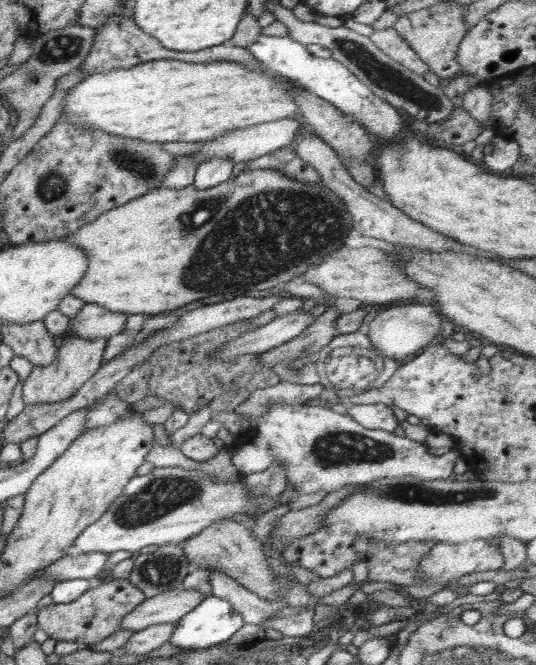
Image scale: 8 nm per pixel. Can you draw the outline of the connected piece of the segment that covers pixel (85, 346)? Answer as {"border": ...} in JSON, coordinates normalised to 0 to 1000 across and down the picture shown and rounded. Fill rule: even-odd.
{"border":[[[121,501],[108,517],[106,540],[90,550],[63,550],[60,561],[43,574],[43,603],[49,609],[84,609],[121,603],[194,547],[192,532],[200,510],[159,510]]]}

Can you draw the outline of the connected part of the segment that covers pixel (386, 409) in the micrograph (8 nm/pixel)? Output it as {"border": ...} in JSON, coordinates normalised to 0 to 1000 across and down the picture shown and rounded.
{"border":[[[713,606],[649,611],[649,624],[690,647],[718,647],[726,651],[733,651],[746,636],[731,614]]]}

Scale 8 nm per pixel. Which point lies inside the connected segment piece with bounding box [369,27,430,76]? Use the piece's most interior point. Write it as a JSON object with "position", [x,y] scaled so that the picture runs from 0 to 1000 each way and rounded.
{"position":[722,60]}

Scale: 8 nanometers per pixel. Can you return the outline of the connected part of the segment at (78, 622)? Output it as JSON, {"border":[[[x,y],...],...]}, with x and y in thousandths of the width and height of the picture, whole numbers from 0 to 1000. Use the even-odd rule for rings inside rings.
{"border":[[[215,871],[192,877],[183,874],[138,905],[99,905],[93,911],[67,919],[69,944],[80,947],[91,959],[106,965],[140,965],[149,973],[164,974],[220,950],[224,940],[228,940],[228,931],[269,902],[274,899],[265,886],[246,881],[239,871]]]}

